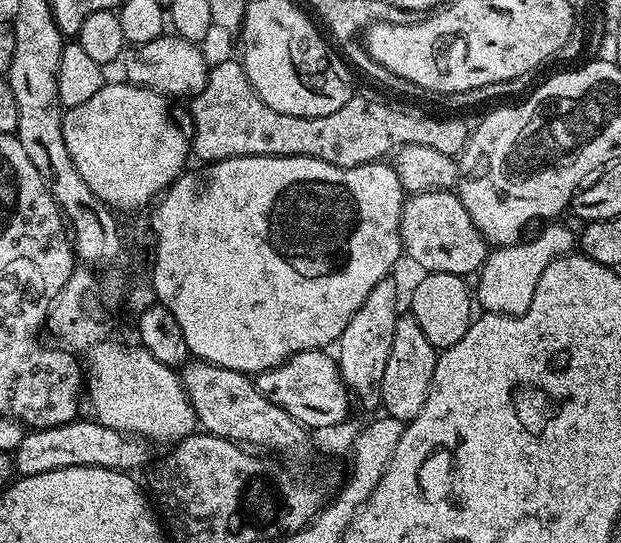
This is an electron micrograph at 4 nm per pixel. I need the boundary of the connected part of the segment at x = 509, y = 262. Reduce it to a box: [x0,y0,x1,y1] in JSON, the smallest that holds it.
[474,222,578,316]

